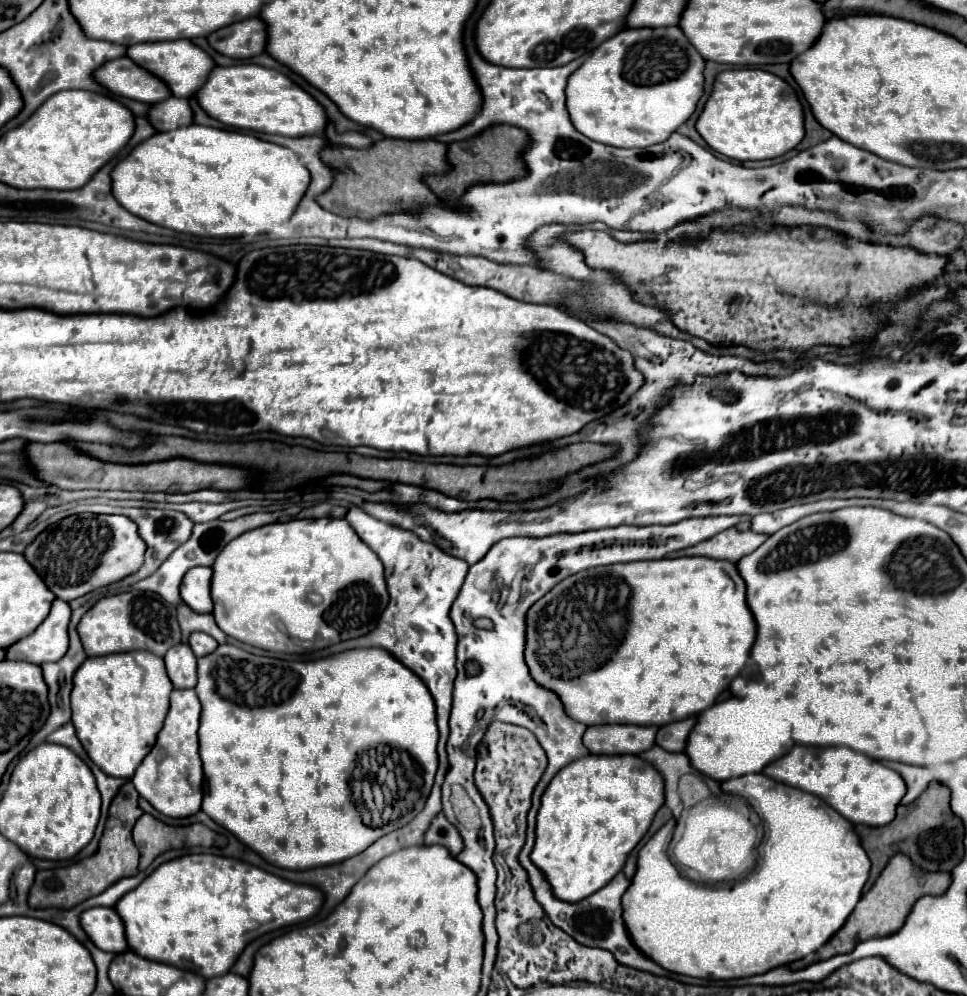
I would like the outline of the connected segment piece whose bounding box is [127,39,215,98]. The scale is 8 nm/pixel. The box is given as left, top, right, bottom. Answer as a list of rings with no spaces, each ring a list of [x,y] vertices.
[[[188,39],[159,42],[159,44],[135,44],[129,46],[127,56],[131,56],[131,60],[137,60],[137,64],[143,64],[143,68],[147,68],[149,72],[155,72],[155,76],[163,76],[163,80],[171,84],[171,93],[183,98],[193,98],[197,90],[207,82],[211,70],[215,68],[213,58]]]

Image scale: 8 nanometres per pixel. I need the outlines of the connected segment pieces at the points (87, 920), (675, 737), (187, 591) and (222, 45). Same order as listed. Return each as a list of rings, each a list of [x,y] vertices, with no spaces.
[[[95,906],[85,910],[81,914],[81,926],[95,942],[95,946],[99,946],[105,952],[119,954],[129,948],[123,920],[115,908]]]
[[[689,716],[685,720],[665,724],[663,728],[659,728],[657,744],[661,748],[667,748],[669,752],[685,752],[689,732],[693,730],[695,724],[697,724],[697,716]]]
[[[191,568],[181,580],[181,600],[191,606],[195,612],[205,614],[213,610],[209,584],[211,584],[211,568]]]
[[[261,18],[243,20],[239,24],[231,24],[231,28],[213,32],[207,40],[217,52],[229,58],[253,58],[265,52],[267,24]]]

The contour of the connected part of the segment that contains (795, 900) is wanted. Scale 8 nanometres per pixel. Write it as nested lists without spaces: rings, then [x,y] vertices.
[[[765,774],[725,780],[721,790],[757,800],[761,816],[769,828],[761,866],[751,876],[729,888],[707,888],[689,878],[681,878],[679,870],[667,856],[675,828],[675,820],[669,820],[639,850],[637,872],[623,896],[623,920],[631,932],[631,940],[635,940],[641,952],[665,970],[693,978],[731,980],[769,972],[771,968],[791,964],[821,948],[845,924],[847,916],[857,906],[869,878],[871,860],[863,850],[853,824],[819,796],[771,780]]]

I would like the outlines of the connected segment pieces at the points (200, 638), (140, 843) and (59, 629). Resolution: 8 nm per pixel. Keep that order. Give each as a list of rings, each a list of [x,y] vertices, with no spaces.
[[[193,632],[189,638],[189,646],[195,652],[195,656],[199,658],[199,656],[205,656],[207,652],[213,652],[217,648],[217,642],[203,632]]]
[[[143,814],[135,828],[133,840],[141,852],[141,868],[147,868],[161,852],[185,846],[185,826],[167,826],[151,814]]]
[[[53,600],[49,616],[27,638],[15,642],[5,650],[7,660],[23,660],[31,664],[45,664],[59,660],[69,646],[67,626],[71,620],[71,608],[63,600]]]

